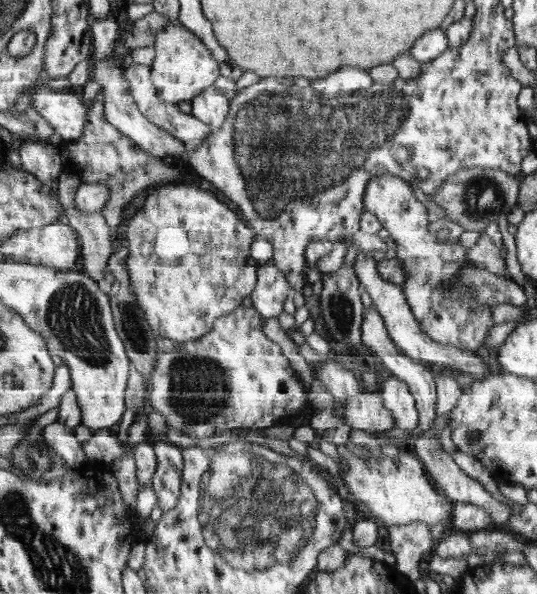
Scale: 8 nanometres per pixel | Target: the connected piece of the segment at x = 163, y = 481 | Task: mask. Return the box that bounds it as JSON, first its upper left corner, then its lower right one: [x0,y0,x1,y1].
[152,441,184,512]

